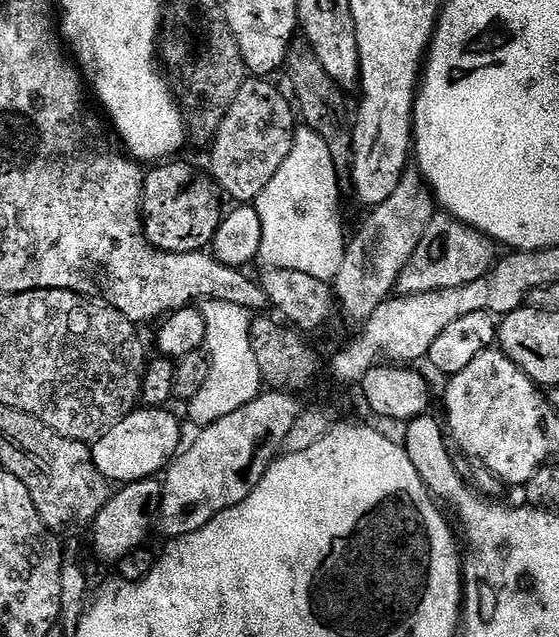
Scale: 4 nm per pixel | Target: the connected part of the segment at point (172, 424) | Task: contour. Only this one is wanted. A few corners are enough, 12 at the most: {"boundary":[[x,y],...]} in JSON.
{"boundary":[[138,408],[91,446],[113,484],[160,475],[183,446],[165,408]]}

